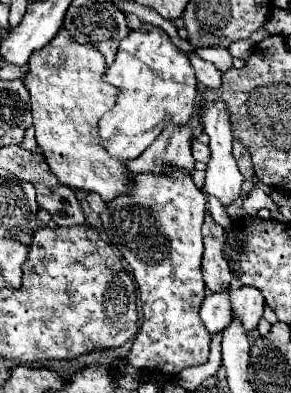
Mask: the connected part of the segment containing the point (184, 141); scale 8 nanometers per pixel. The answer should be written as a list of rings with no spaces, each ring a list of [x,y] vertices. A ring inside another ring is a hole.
[[[168,125],[162,135],[138,157],[126,163],[130,177],[138,173],[164,173],[166,167],[182,169],[184,173],[192,173],[194,157],[190,151],[192,133],[188,127]]]

